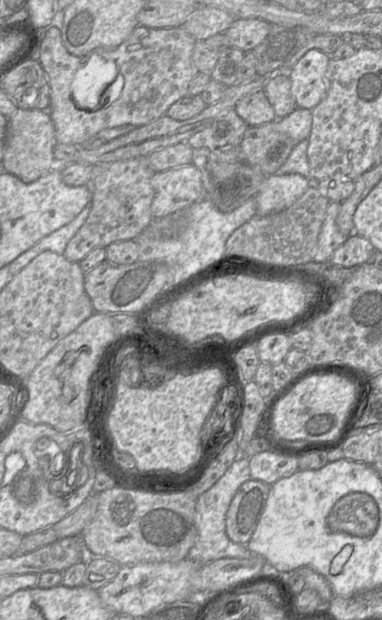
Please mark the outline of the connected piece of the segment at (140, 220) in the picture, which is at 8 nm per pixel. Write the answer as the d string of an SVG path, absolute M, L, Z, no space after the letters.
M146 158L96 164L93 166L91 209L87 220L68 242L64 256L79 263L95 248L106 248L110 244L135 240L153 221L151 204L154 189L151 185L153 172Z

